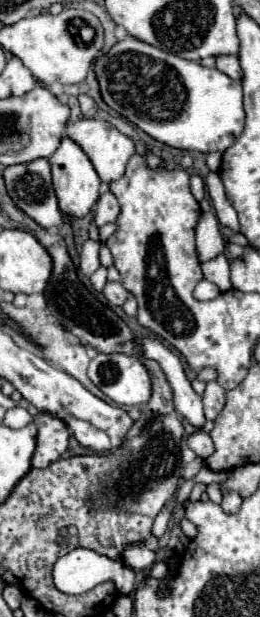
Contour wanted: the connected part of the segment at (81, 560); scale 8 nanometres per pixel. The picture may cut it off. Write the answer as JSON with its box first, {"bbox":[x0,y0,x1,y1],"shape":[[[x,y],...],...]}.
{"bbox":[53,547,137,595],"shape":[[[77,547],[77,549],[69,551],[67,555],[59,557],[57,563],[53,565],[53,579],[55,579],[55,587],[67,595],[87,593],[101,583],[113,583],[121,595],[131,595],[135,589],[135,581],[137,581],[135,571],[123,561],[123,557],[111,559],[111,557],[105,557],[87,547]]]}

